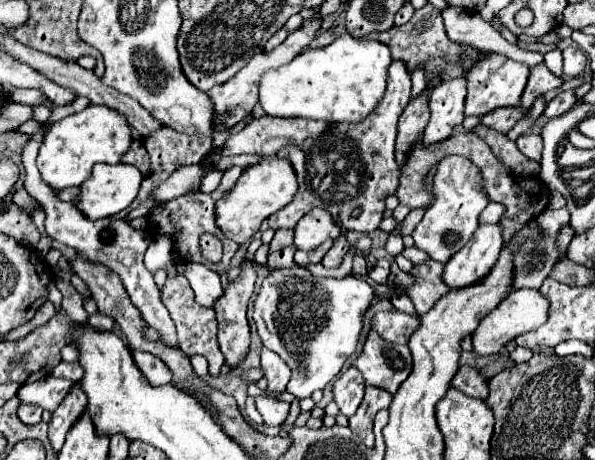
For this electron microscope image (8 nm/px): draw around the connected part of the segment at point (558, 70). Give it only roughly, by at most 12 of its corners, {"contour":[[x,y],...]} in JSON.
{"contour":[[562,51],[544,55],[544,63],[554,75],[562,75]]}

